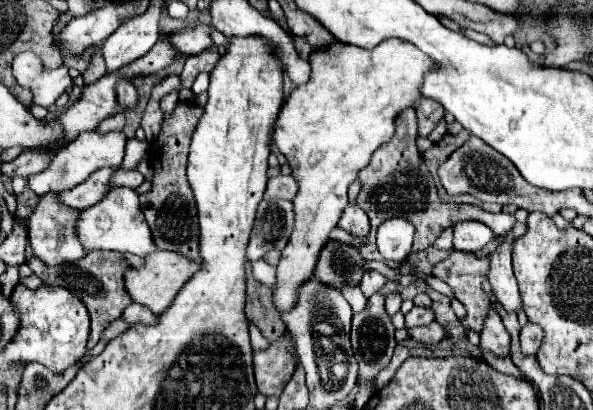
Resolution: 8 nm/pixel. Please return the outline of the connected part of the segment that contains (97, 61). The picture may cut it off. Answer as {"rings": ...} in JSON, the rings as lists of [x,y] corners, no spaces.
{"rings":[[[96,49],[96,53],[92,55],[92,65],[86,69],[86,73],[82,75],[84,77],[84,83],[96,83],[100,77],[104,77],[106,73],[106,67],[104,67],[104,57],[102,53]]]}

